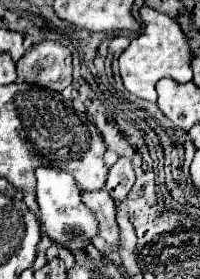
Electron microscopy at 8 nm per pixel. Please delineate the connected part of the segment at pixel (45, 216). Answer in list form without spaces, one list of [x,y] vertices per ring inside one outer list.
[[[38,166],[36,168],[36,196],[40,204],[40,222],[44,232],[54,240],[58,248],[70,248],[70,250],[84,250],[86,244],[92,242],[94,236],[98,236],[98,224],[94,224],[94,214],[82,204],[80,200],[80,188],[76,186],[74,178],[62,170]]]

